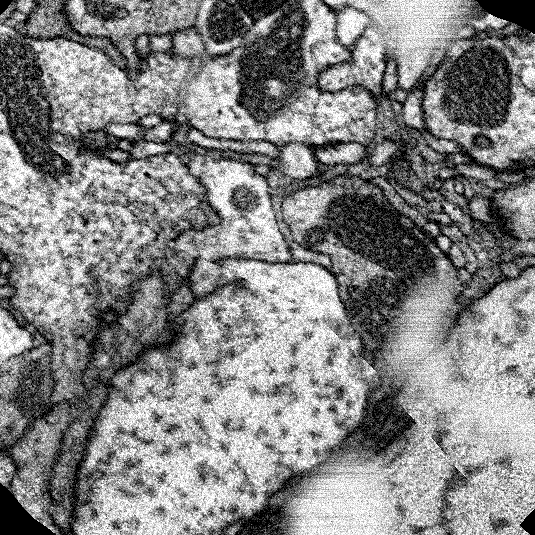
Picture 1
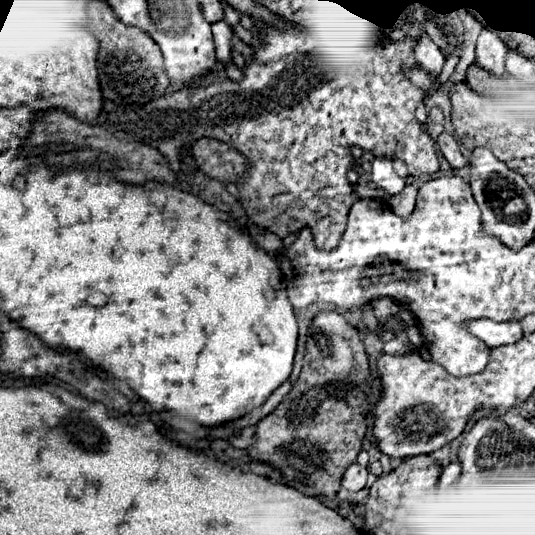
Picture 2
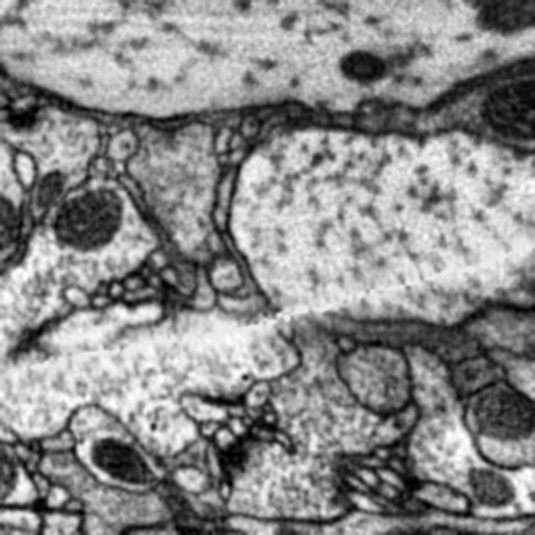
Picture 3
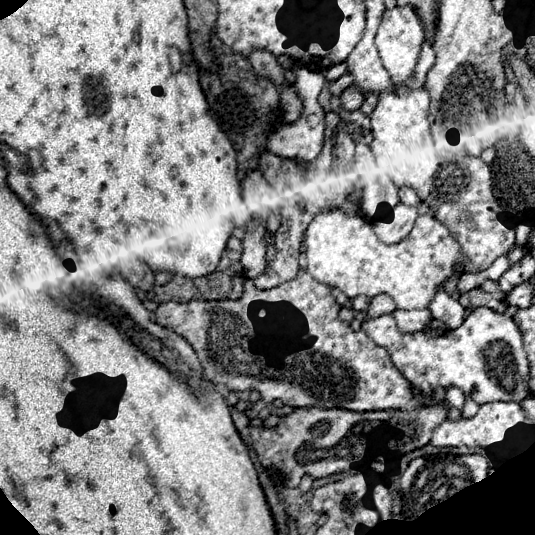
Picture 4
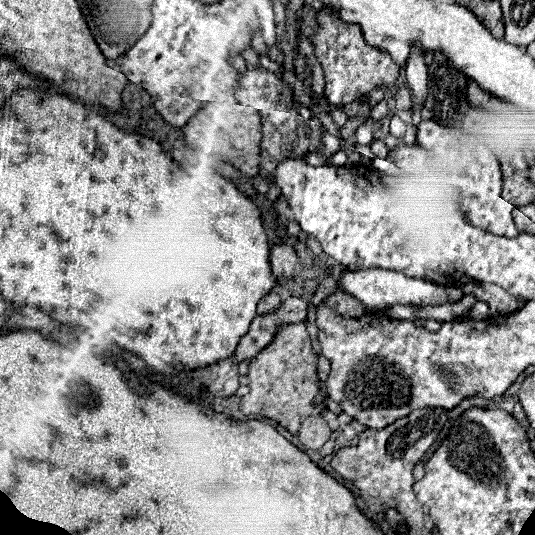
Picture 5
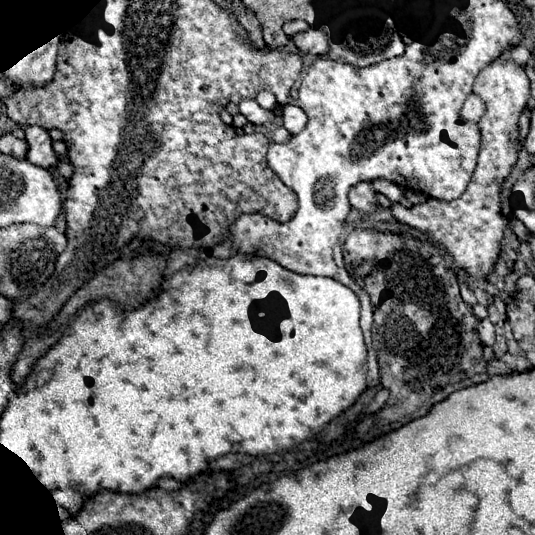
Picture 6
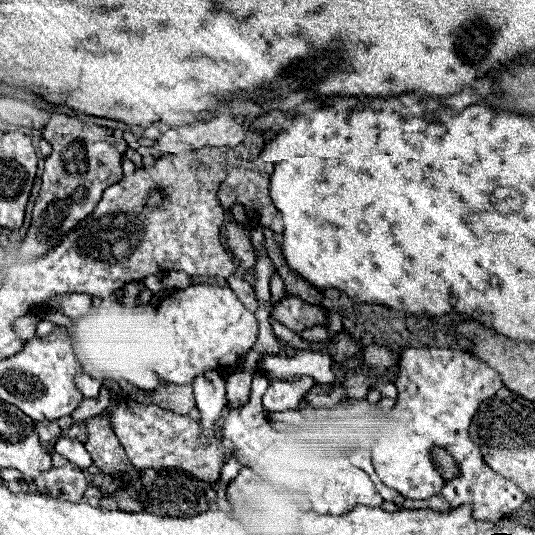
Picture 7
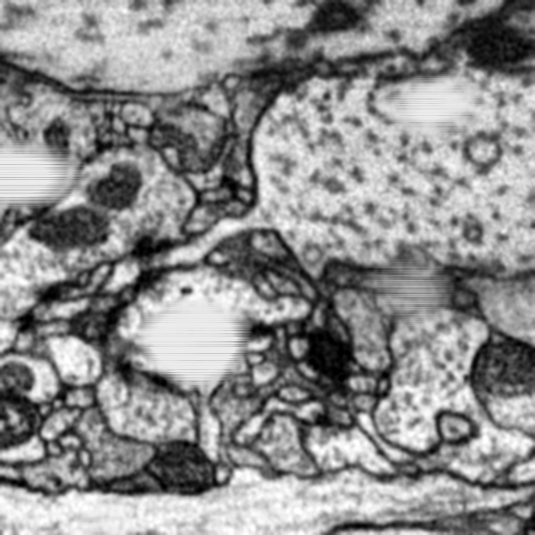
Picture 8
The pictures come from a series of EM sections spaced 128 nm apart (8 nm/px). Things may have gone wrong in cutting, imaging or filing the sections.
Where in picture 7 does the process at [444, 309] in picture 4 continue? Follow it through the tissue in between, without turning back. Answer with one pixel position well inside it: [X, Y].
[144, 380]

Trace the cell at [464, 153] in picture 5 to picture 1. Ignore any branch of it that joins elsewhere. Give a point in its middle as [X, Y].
[222, 23]

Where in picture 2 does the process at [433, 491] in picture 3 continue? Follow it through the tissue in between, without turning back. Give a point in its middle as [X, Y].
[210, 7]

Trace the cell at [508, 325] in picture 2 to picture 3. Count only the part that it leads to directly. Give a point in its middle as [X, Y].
[82, 328]

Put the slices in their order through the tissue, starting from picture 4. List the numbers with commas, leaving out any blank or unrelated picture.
4, 7, 8, 5, 3, 2, 6, 1

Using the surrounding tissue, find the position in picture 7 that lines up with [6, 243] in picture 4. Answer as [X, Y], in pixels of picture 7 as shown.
[384, 55]

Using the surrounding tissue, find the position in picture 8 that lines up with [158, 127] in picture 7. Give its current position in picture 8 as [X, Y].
[153, 104]

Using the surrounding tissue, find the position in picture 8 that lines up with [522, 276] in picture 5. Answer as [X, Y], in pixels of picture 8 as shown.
[48, 355]

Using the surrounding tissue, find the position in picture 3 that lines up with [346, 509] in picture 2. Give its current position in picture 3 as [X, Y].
[112, 111]

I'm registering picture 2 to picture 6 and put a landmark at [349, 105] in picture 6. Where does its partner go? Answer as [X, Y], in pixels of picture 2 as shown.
[447, 235]

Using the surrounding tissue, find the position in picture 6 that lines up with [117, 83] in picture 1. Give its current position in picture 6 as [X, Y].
[249, 48]

